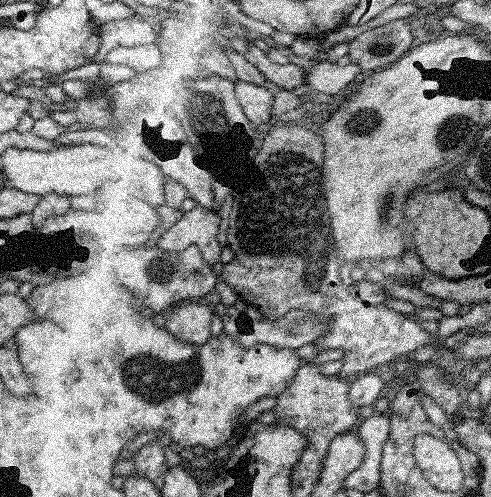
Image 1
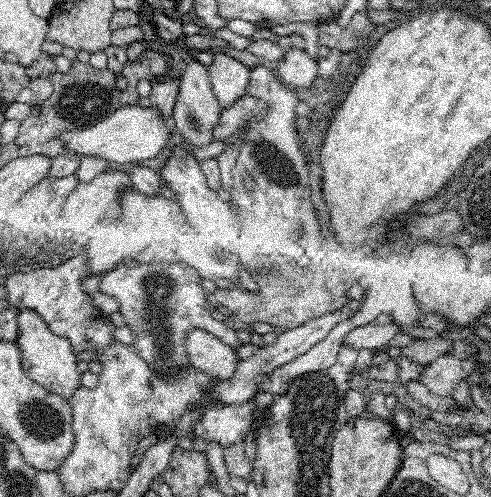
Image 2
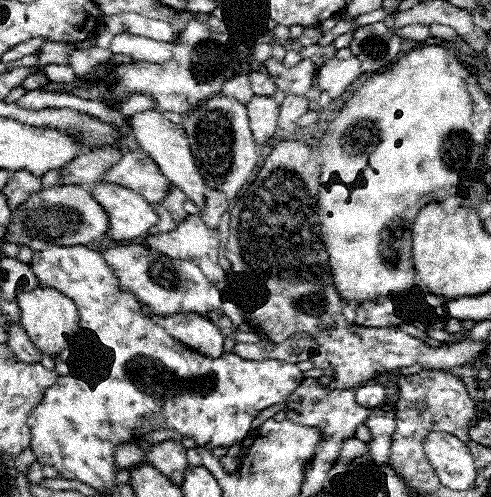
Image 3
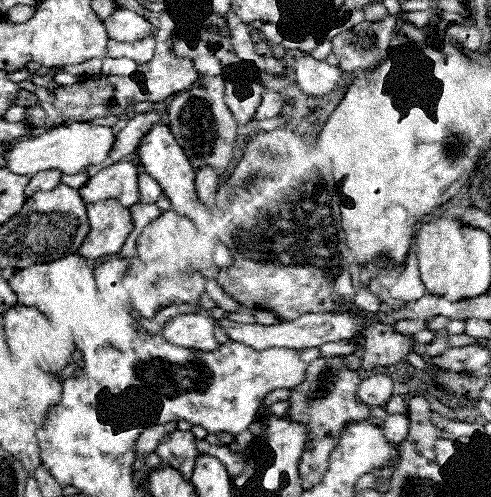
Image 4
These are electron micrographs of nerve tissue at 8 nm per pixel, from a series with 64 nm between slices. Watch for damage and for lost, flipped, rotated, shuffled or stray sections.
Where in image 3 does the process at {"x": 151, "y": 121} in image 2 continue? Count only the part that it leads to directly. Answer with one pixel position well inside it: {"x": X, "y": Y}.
{"x": 5, "y": 143}

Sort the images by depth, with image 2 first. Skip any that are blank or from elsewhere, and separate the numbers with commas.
2, 4, 1, 3

